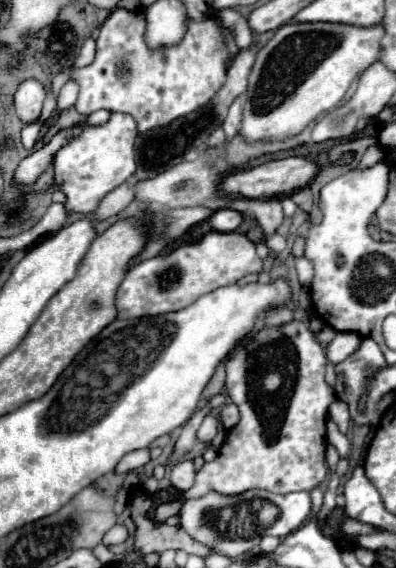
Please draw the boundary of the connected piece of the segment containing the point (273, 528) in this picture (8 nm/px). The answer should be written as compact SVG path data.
M252 489L252 491L242 493L240 497L260 497L260 499L274 503L280 509L276 521L266 529L266 535L286 537L310 517L310 493L308 491L278 495L278 493L270 493L264 489Z

